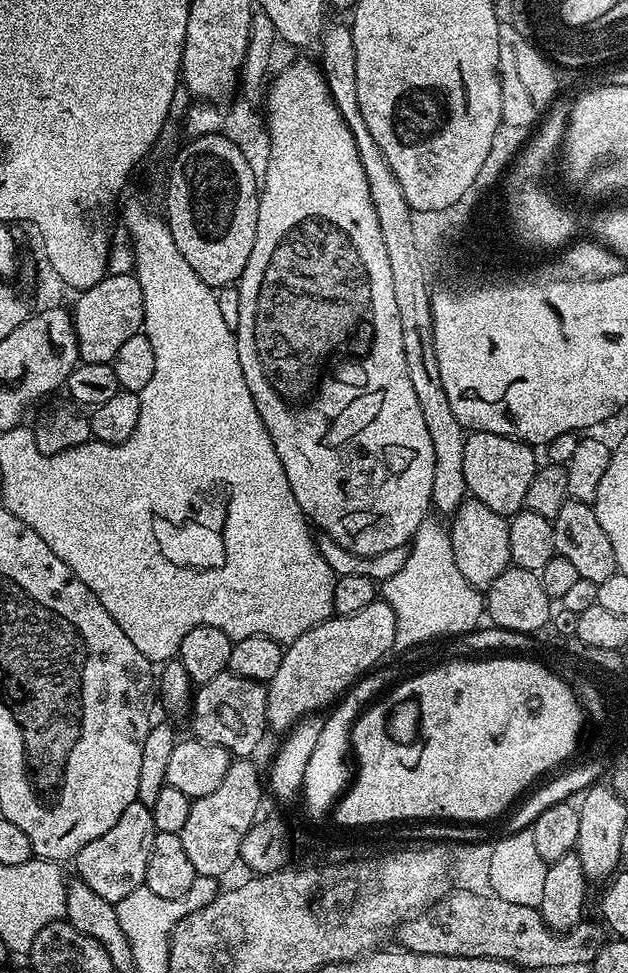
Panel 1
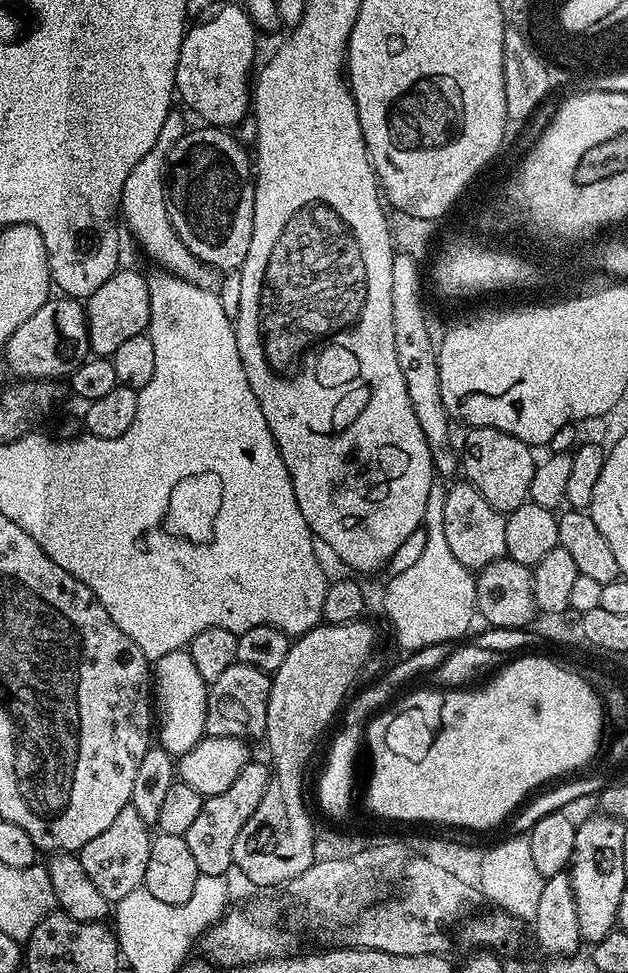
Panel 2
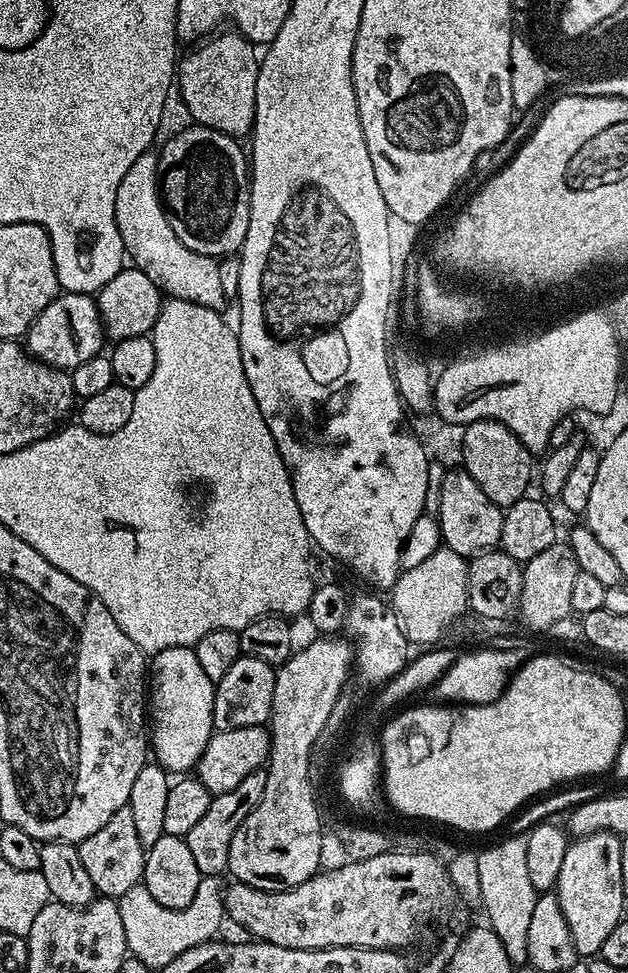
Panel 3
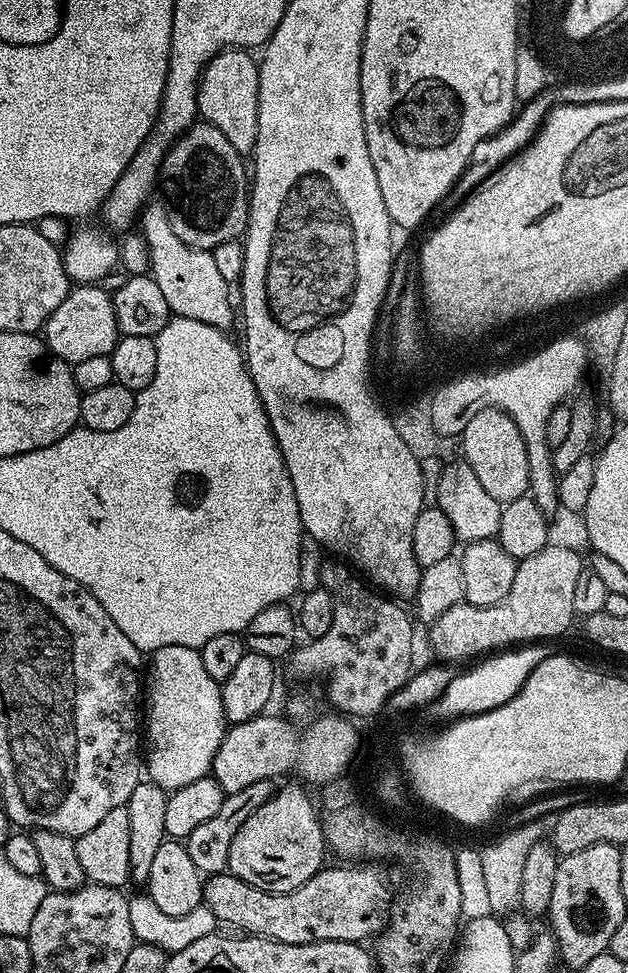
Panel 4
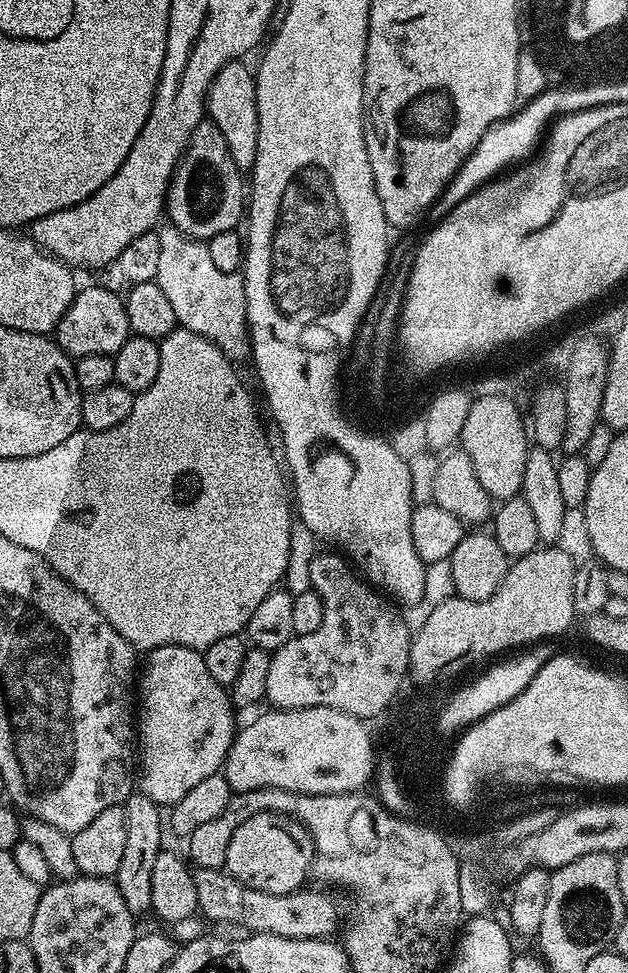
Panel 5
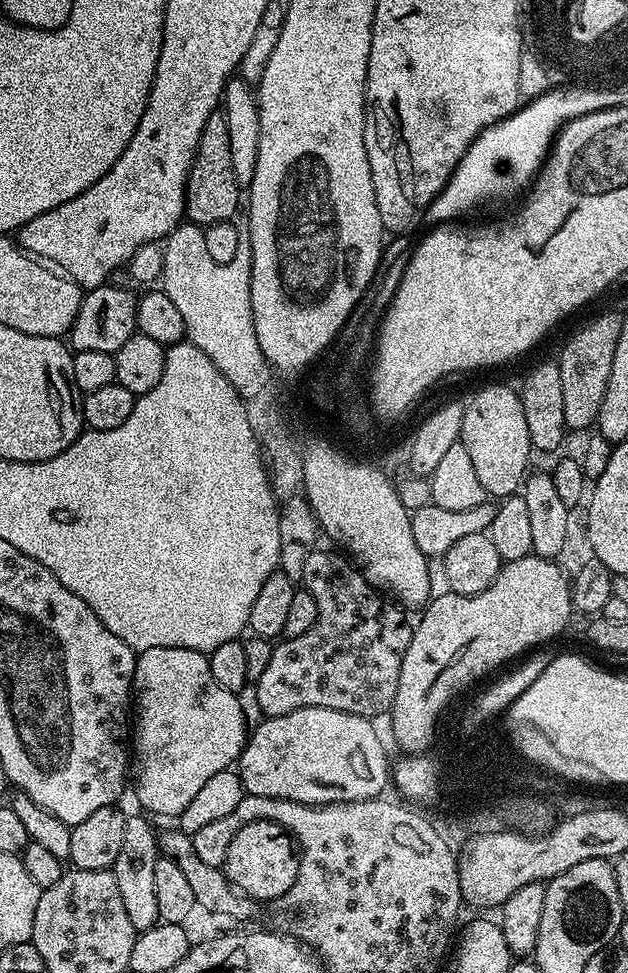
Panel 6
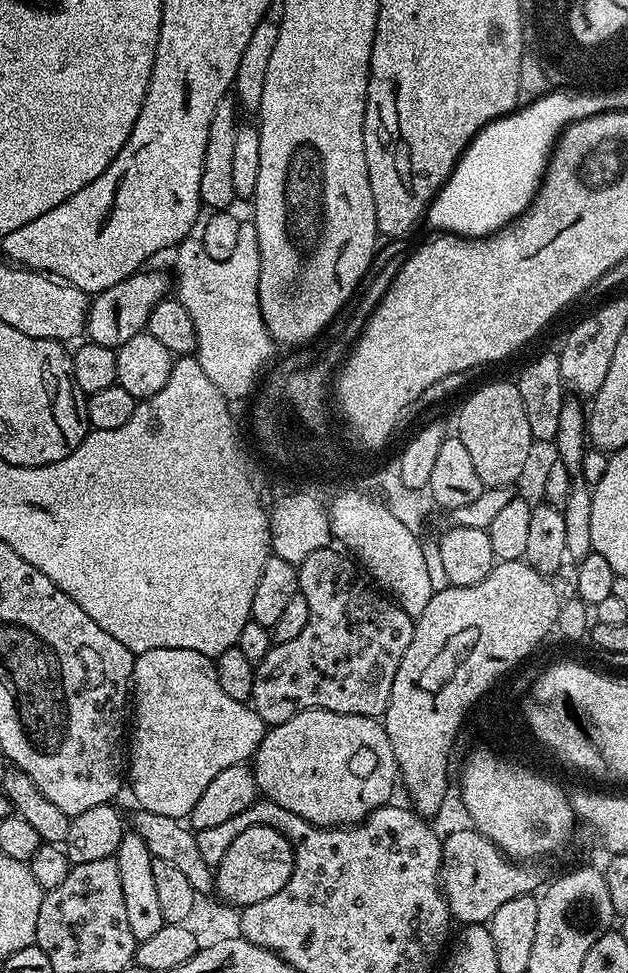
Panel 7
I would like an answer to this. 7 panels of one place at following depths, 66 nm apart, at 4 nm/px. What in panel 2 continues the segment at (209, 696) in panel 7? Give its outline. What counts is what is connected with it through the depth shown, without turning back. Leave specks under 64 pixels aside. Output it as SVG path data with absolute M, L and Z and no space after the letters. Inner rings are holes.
M179 648L154 661L154 712L158 717L158 744L174 758L185 756L203 740L209 684L194 666L187 650Z

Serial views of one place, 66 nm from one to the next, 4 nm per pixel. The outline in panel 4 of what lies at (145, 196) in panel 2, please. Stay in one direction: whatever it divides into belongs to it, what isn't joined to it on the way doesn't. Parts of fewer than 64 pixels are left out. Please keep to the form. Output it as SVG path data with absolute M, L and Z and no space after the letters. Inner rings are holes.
M160 202L147 203L141 211L138 225L142 231L150 256L150 274L161 287L169 311L173 315L192 317L215 328L229 329L234 318L230 300L230 284L222 279L211 251L194 248L182 242L169 224L167 207Z

